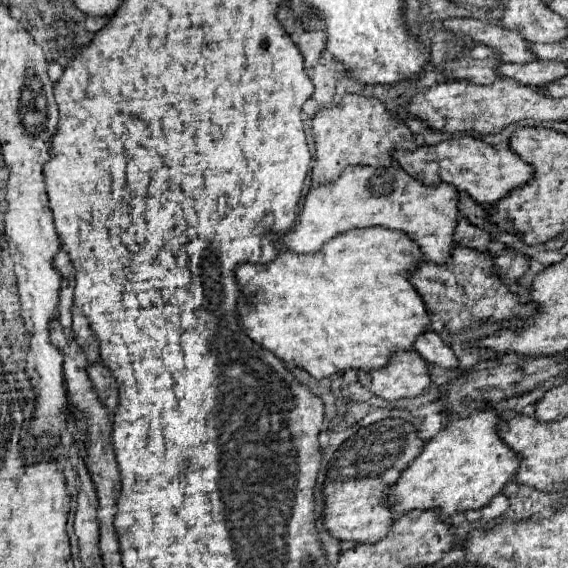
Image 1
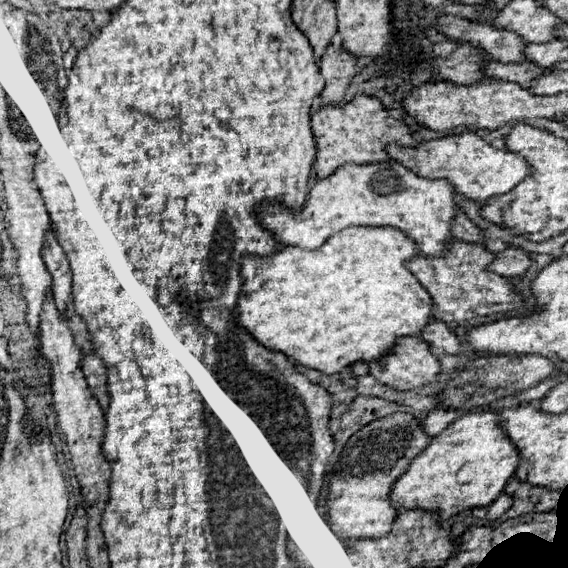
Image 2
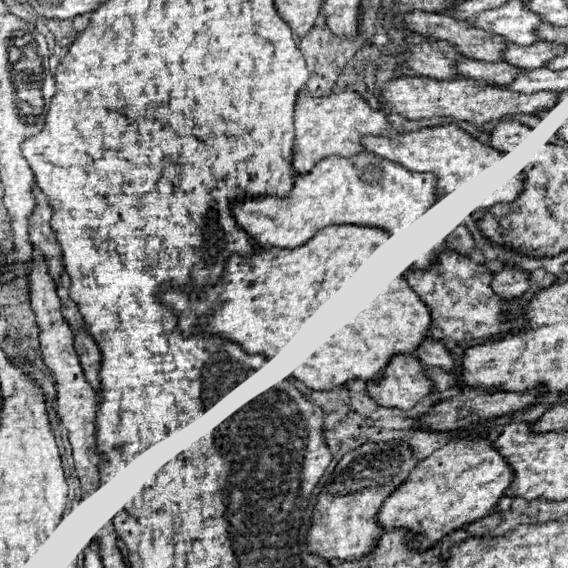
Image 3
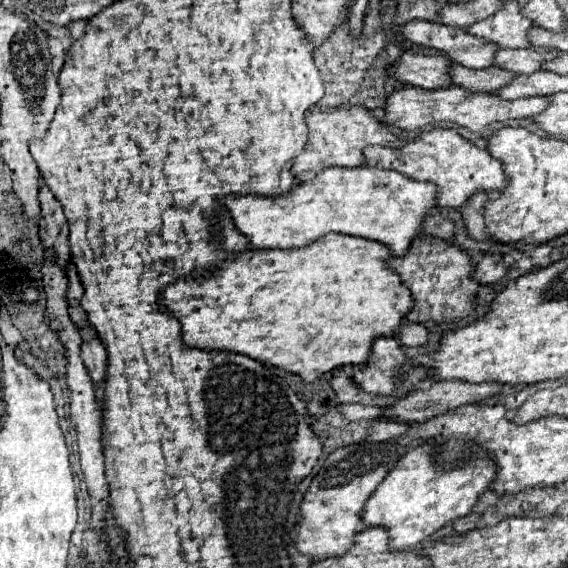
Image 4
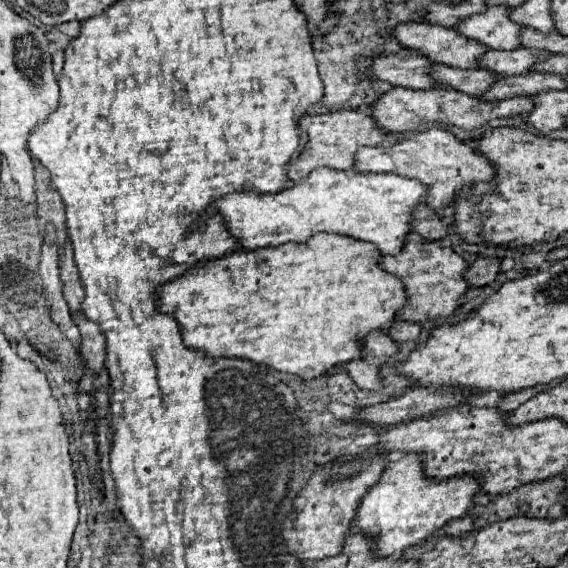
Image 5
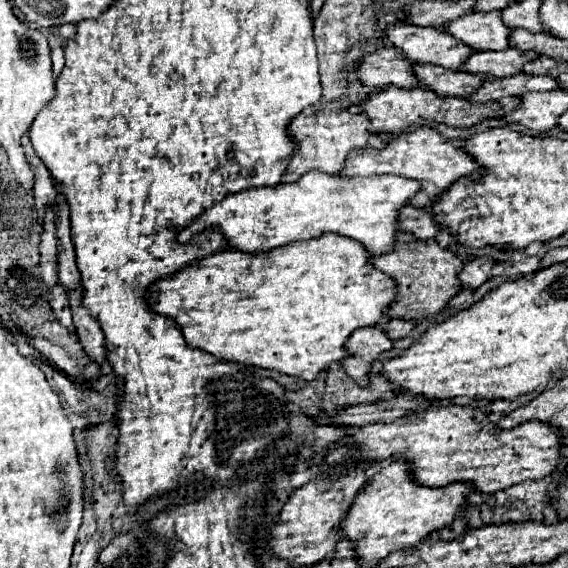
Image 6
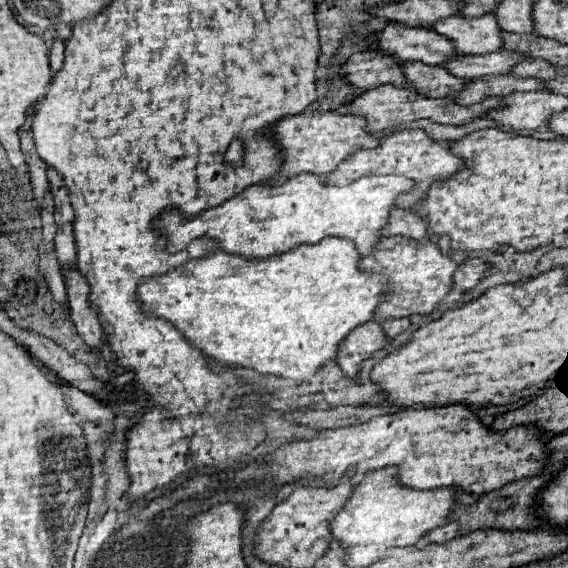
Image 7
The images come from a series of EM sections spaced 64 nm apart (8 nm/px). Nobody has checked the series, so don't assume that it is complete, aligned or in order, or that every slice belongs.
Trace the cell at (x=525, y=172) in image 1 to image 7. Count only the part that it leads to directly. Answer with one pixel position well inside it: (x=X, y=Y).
(x=412, y=154)

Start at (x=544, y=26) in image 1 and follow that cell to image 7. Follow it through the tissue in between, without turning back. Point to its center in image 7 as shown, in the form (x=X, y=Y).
(x=470, y=36)

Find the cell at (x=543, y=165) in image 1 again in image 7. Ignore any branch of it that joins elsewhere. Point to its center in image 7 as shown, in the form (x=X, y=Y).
(x=519, y=197)

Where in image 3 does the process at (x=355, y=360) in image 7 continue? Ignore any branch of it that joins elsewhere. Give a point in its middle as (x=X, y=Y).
(x=403, y=386)

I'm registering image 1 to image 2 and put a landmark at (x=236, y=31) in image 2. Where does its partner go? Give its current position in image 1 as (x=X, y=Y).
(x=228, y=36)

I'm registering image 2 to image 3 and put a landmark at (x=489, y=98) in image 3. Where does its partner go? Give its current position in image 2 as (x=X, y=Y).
(x=498, y=101)

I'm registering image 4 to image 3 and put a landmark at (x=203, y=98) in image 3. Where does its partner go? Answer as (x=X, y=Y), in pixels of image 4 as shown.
(x=212, y=108)

